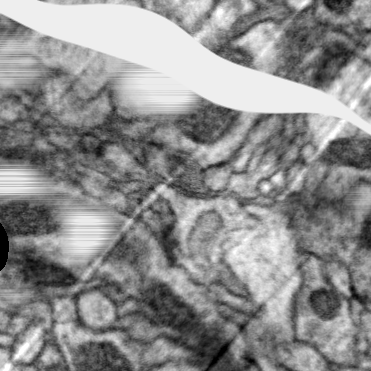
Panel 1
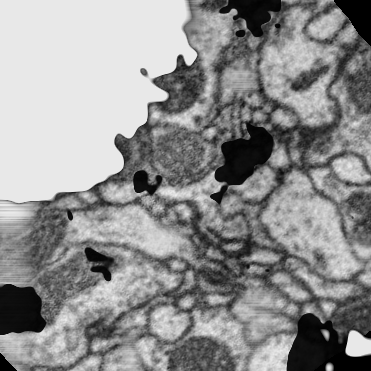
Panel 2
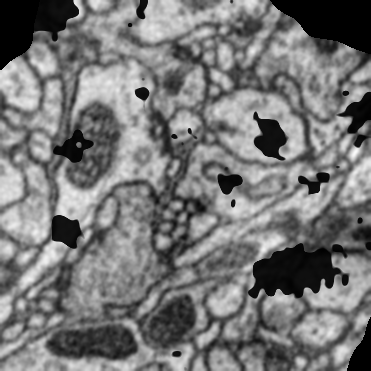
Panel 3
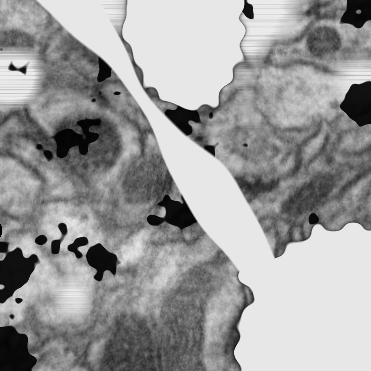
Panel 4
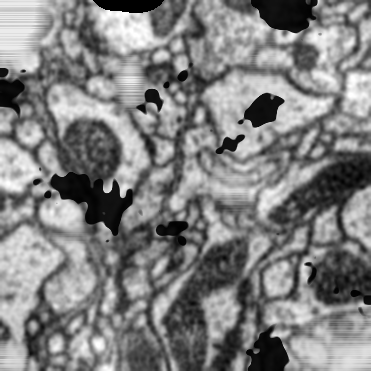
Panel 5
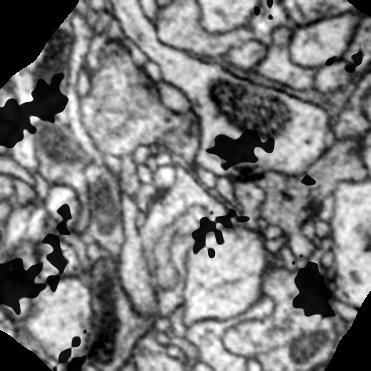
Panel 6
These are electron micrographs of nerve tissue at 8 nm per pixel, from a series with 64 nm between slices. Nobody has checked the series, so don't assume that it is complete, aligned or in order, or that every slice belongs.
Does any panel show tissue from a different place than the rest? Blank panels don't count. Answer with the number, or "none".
none

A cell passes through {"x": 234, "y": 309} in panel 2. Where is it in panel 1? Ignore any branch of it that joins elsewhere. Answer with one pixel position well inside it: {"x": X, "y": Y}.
{"x": 145, "y": 332}

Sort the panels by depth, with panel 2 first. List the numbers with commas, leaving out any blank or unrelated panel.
2, 4, 1, 5, 6, 3

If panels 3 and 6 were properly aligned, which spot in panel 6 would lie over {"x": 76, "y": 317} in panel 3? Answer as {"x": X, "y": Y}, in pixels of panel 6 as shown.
{"x": 80, "y": 51}

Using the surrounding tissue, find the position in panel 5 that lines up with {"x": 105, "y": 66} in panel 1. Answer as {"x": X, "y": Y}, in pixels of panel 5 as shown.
{"x": 38, "y": 243}

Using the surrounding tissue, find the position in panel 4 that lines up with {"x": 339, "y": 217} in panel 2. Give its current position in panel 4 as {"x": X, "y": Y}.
{"x": 320, "y": 67}

